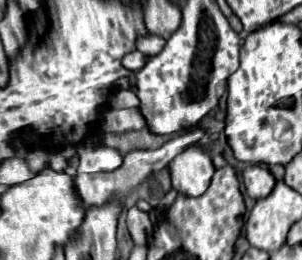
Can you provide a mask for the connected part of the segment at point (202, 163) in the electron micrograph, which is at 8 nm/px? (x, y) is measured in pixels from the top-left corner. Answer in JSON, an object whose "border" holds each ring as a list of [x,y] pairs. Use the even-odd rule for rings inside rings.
{"border":[[[191,146],[189,150],[181,152],[171,164],[171,182],[179,194],[197,198],[201,196],[213,178],[213,162],[207,152],[199,146]]]}

